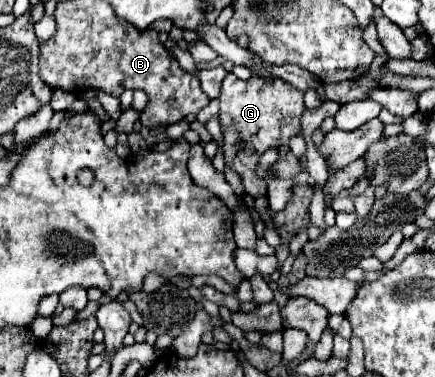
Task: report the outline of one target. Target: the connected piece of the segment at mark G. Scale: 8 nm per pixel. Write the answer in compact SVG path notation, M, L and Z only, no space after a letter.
M230 72L230 74L226 74L226 78L222 80L218 120L220 120L220 128L222 128L222 136L224 136L224 142L222 142L224 160L226 160L226 166L228 166L228 168L232 168L236 174L240 174L242 184L244 184L244 188L248 190L248 194L250 194L252 198L266 194L266 182L264 182L264 178L260 178L260 176L256 174L256 166L258 166L262 154L264 154L268 148L278 148L278 146L288 144L290 138L296 136L296 134L304 134L302 122L300 122L304 110L306 110L306 106L304 106L304 92L292 88L290 84L282 82L280 78L276 78L274 82L264 80L264 78L258 78L258 76L252 76L252 78L248 78L248 80L238 80L238 78Z

